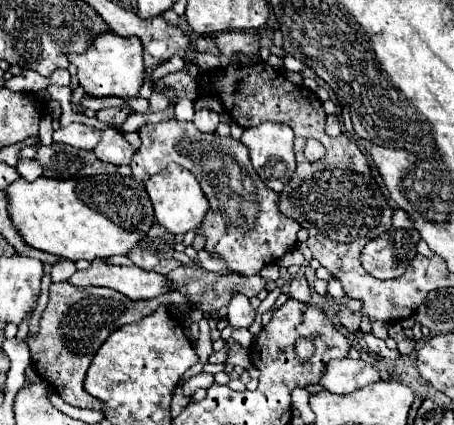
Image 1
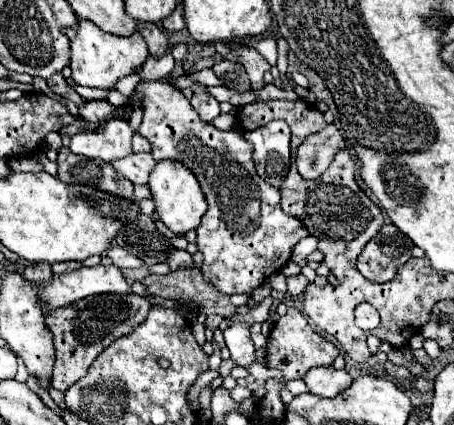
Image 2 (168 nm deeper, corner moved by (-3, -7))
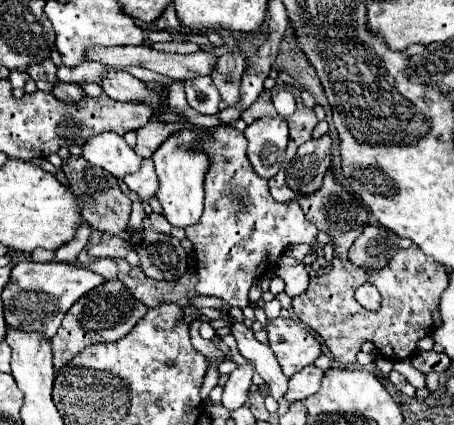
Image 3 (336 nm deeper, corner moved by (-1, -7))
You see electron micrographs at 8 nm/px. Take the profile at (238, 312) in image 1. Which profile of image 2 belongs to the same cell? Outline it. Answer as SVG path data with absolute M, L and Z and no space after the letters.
M233 322L233 326L227 328L223 334L225 334L225 346L231 352L231 360L237 366L247 368L249 364L255 362L255 348L253 348L249 324Z

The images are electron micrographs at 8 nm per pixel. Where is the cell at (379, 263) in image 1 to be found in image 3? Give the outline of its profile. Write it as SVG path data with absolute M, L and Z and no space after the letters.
M367 224L363 234L349 248L349 260L367 274L375 274L385 268L391 256L399 250L399 236L395 236L395 232L383 228L381 224Z

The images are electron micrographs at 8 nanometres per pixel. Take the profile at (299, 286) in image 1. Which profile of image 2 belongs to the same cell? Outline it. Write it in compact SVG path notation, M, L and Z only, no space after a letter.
M297 274L297 276L289 276L287 278L287 292L291 296L301 296L303 290L307 286L307 278L303 274Z

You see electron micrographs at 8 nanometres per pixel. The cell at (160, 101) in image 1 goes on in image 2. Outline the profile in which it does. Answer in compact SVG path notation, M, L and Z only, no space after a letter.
M109 120L101 132L79 132L71 138L69 150L87 158L101 158L105 162L113 162L129 156L133 130L125 120Z

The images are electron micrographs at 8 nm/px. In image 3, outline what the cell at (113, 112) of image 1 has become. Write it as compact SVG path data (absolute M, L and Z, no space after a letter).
M57 82L55 84L55 90L53 90L53 94L59 98L59 100L63 100L63 102L67 102L67 104L77 104L77 102L81 102L83 100L83 88L79 86L79 84L65 84L65 82Z

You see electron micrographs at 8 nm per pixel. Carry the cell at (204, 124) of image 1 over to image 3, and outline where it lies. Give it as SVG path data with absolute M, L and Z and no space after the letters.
M197 76L185 82L185 94L187 102L193 110L201 114L217 114L219 112L219 92L209 76Z

